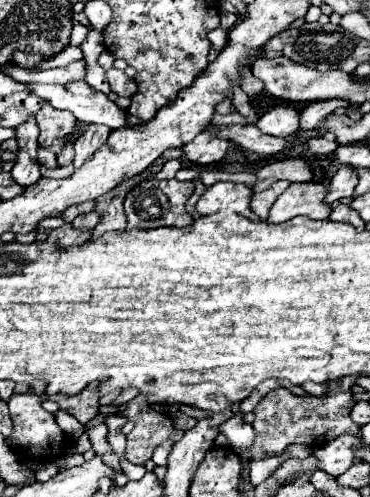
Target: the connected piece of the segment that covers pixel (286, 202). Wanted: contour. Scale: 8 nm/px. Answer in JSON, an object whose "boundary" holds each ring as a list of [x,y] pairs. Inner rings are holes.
{"boundary":[[[291,184],[273,204],[267,222],[287,222],[295,216],[309,216],[313,220],[327,220],[331,206],[325,204],[325,184]]]}

